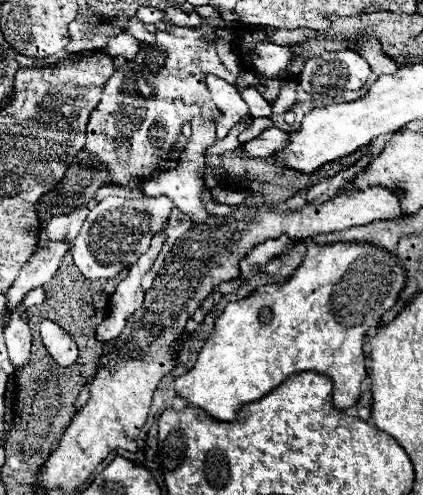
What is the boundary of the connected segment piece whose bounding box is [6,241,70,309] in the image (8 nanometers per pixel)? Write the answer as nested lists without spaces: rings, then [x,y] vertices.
[[[50,241],[42,251],[34,253],[30,257],[30,261],[22,267],[20,275],[16,277],[16,281],[12,283],[12,287],[6,293],[8,309],[14,309],[30,289],[48,283],[52,279],[52,275],[56,273],[58,265],[68,249],[70,249],[68,243]]]

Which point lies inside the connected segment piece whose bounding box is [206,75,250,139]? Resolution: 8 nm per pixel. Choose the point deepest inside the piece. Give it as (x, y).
(225, 96)

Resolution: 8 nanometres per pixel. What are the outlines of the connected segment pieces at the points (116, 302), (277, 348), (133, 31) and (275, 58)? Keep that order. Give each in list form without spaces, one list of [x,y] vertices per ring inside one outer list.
[[[164,223],[164,229],[160,229],[160,233],[156,233],[156,237],[150,243],[150,249],[144,255],[140,255],[140,259],[130,267],[128,277],[118,283],[118,287],[110,299],[110,313],[108,313],[106,321],[102,321],[96,329],[96,337],[100,341],[116,339],[122,333],[122,329],[126,327],[128,319],[144,303],[144,289],[140,285],[140,279],[156,261],[162,245],[166,241],[166,229],[168,229],[168,223]]]
[[[310,243],[308,249],[306,249],[306,255],[302,259],[302,263],[298,265],[298,269],[288,277],[284,279],[282,283],[270,283],[270,285],[262,285],[258,287],[252,295],[248,295],[246,299],[240,299],[240,301],[232,301],[226,305],[226,309],[222,311],[222,315],[216,319],[214,323],[214,331],[210,333],[210,337],[206,339],[204,347],[200,349],[198,353],[198,359],[196,359],[196,365],[184,373],[182,377],[176,379],[176,395],[182,397],[186,401],[186,405],[194,405],[198,409],[202,409],[204,413],[208,413],[212,419],[218,419],[218,421],[224,421],[224,423],[230,423],[230,421],[236,421],[238,417],[238,411],[242,409],[242,405],[250,403],[250,401],[256,401],[260,397],[264,397],[266,393],[270,393],[274,387],[278,387],[288,375],[292,375],[294,371],[316,371],[316,373],[322,373],[322,375],[328,375],[334,383],[334,391],[332,391],[332,405],[340,411],[352,407],[358,397],[360,397],[360,385],[362,381],[366,379],[366,359],[364,359],[364,351],[362,351],[362,345],[364,345],[364,339],[368,333],[372,333],[378,325],[380,325],[380,317],[384,311],[388,311],[396,299],[398,299],[398,293],[402,291],[404,287],[404,281],[406,281],[406,273],[402,269],[402,265],[390,257],[388,251],[384,249],[376,249],[374,245],[360,245],[360,243],[332,243],[332,245],[316,245],[316,243]]]
[[[132,17],[132,19],[128,21],[126,31],[128,31],[132,37],[136,37],[138,41],[146,41],[146,43],[152,43],[152,41],[154,41],[154,33],[148,31],[146,25],[144,25],[138,17]]]
[[[258,43],[252,49],[252,65],[262,79],[278,81],[294,59],[294,51],[276,43]]]

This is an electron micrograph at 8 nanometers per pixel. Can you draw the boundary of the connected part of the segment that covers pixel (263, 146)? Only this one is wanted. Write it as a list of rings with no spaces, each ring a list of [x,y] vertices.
[[[270,127],[260,137],[246,143],[246,155],[248,157],[268,157],[268,155],[274,155],[276,151],[284,149],[286,143],[288,143],[288,131]]]

